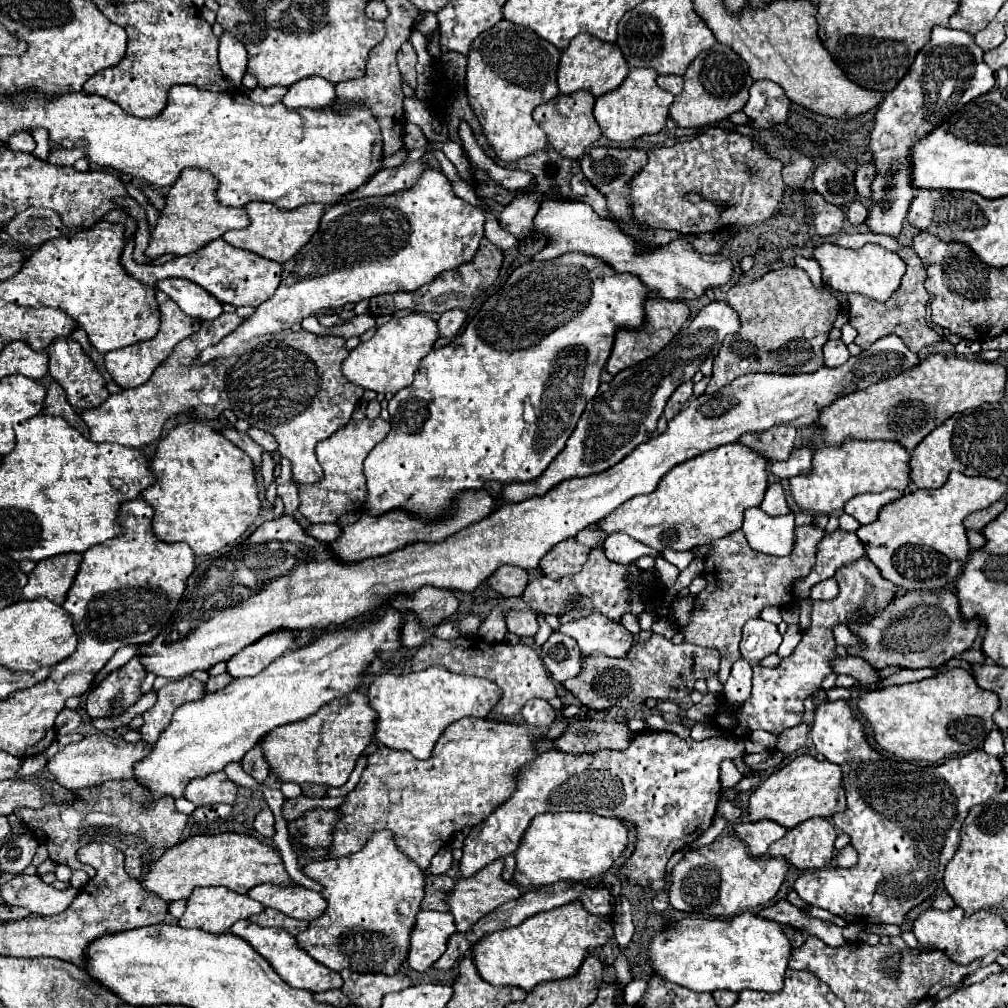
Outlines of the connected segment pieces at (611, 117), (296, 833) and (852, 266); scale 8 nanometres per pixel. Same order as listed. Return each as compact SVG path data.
M632 68L620 88L596 98L594 116L602 134L608 140L626 142L646 134L658 134L666 126L668 110L674 102L674 96L656 84L656 76L658 74L650 68Z
M314 808L304 812L304 816L288 822L290 836L304 844L306 848L330 848L332 844L332 830L340 820L342 812L338 810L324 810Z
M824 242L814 248L812 258L820 264L822 280L826 286L830 286L832 290L842 292L842 294L858 292L858 294L864 294L878 302L886 302L896 292L896 288L900 286L900 280L904 276L904 270L906 270L904 260L896 252L890 252L878 244L866 244L858 250L848 250L838 244Z

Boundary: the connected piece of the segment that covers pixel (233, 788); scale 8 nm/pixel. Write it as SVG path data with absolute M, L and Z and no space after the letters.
M216 772L204 778L190 780L190 784L184 790L184 798L194 802L196 806L206 806L216 802L234 804L236 792L238 792L238 786L232 780L228 780L224 772Z

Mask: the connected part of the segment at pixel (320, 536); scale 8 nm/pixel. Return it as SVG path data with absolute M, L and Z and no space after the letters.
M312 524L304 532L316 540L334 540L334 536L338 536L340 532L340 526L338 524Z

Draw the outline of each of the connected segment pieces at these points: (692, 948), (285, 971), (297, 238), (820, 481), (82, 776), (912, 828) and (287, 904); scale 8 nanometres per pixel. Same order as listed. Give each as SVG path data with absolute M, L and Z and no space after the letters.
M740 912L734 920L700 920L686 918L678 926L662 930L650 942L650 964L666 980L694 992L716 990L760 990L780 992L792 944L774 920L760 918L752 912Z
M240 920L236 922L232 928L230 928L232 934L244 938L250 946L256 948L258 954L262 954L270 966L278 972L278 976L294 986L294 988L304 988L304 990L310 990L310 992L324 992L324 990L330 990L330 988L340 988L342 986L342 978L340 974L328 970L326 966L318 964L312 956L308 956L302 948L298 948L298 942L292 934L288 934L286 930L278 930L278 928L262 928L258 924L252 924L250 920Z
M254 202L254 204L246 206L246 212L250 216L250 226L246 230L226 232L224 240L232 246L238 246L238 248L254 252L262 258L284 264L290 258L294 258L298 254L298 250L302 246L306 246L308 240L312 238L312 234L318 230L320 218L324 214L324 206L322 204L304 204L298 210L286 212L286 210L278 210L276 206L266 204L266 202Z
M846 440L842 446L822 446L814 454L814 472L794 476L790 480L790 490L796 504L814 514L832 514L838 512L850 498L864 492L884 492L886 488L896 488L900 492L910 484L910 452L894 440Z
M94 734L88 736L76 744L68 744L62 748L54 758L46 762L48 774L58 782L60 786L68 790L76 788L92 788L106 780L122 780L122 778L134 778L134 764L142 760L146 754L150 754L150 746L136 742L124 742L122 738L110 738L106 734Z
M844 700L824 702L816 708L816 720L810 732L814 746L826 760L842 766L844 772L844 788L848 798L848 810L832 816L832 824L850 836L850 844L858 850L858 864L852 868L824 868L807 871L794 882L794 890L798 888L798 896L818 908L830 910L838 914L850 924L902 924L906 914L928 900L942 880L946 864L952 860L960 846L960 828L970 808L986 802L998 790L1004 788L1004 768L1000 758L986 754L984 750L974 750L970 754L950 758L938 764L932 772L932 766L898 766L898 762L890 762L876 748L868 744L868 736L864 736L864 726L860 726L858 718L850 710Z
M262 884L248 892L254 900L262 902L268 908L274 908L296 920L316 920L326 910L328 902L320 892L314 892L304 886L278 886Z

